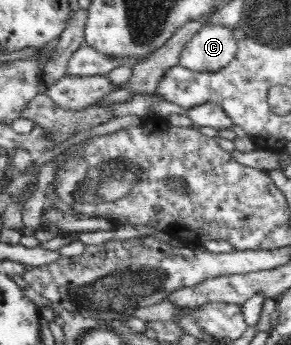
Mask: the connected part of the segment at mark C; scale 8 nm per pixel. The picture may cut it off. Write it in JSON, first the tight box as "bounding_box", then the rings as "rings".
{"bounding_box":[179,25,238,72],"rings":[[[203,25],[184,44],[179,64],[193,72],[219,72],[237,54],[238,39],[231,28]]]}

